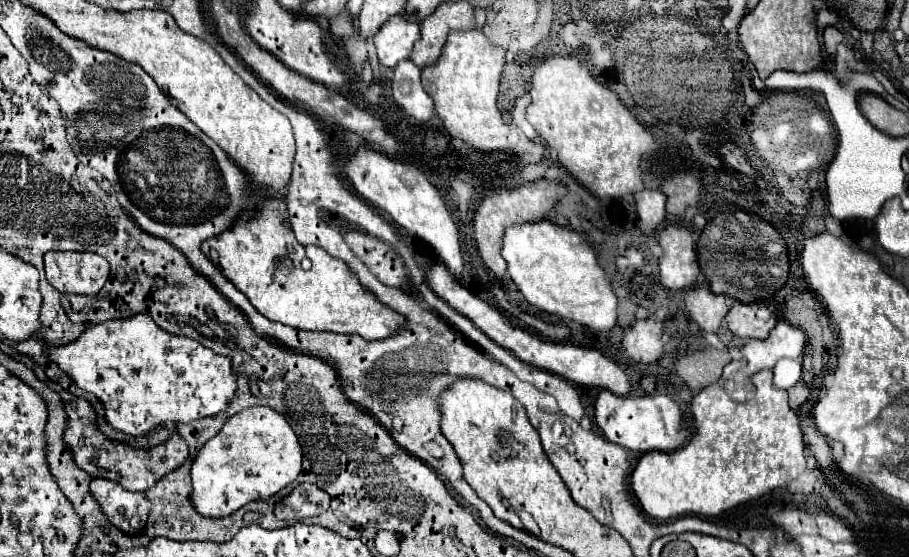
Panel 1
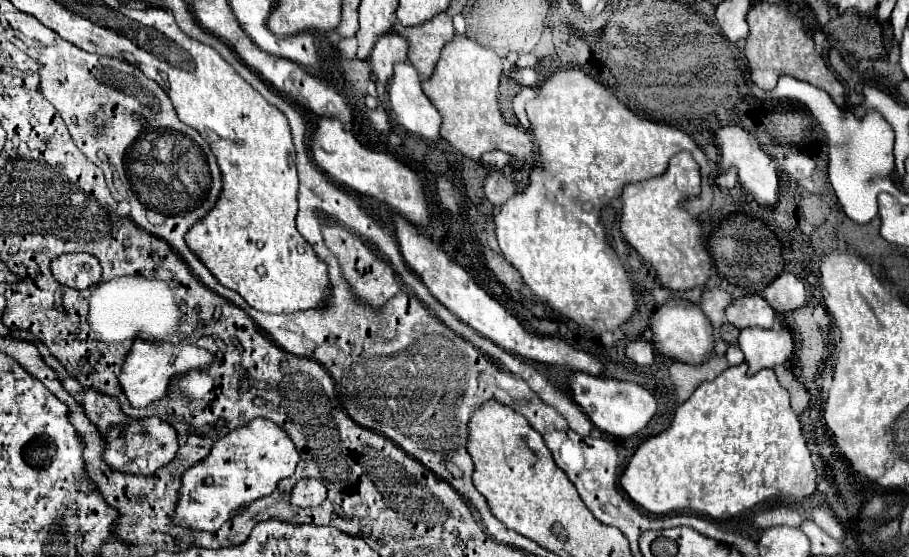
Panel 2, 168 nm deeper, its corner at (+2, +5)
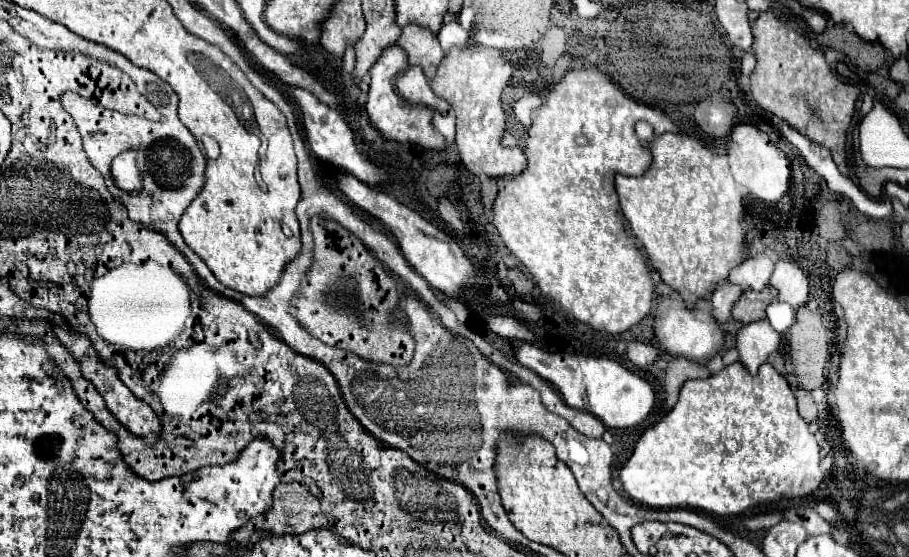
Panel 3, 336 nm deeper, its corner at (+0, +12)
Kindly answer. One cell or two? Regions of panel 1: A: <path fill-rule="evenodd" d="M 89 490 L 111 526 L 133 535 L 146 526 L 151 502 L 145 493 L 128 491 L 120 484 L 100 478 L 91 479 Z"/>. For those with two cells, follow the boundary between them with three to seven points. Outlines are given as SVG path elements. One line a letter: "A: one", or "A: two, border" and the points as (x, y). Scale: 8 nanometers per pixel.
A: one

